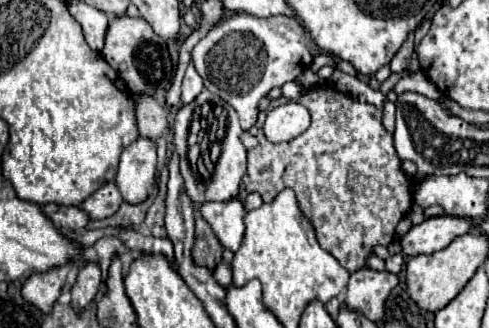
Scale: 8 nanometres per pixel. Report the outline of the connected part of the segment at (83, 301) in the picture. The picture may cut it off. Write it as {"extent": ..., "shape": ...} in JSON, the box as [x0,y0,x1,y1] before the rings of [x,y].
{"extent":[71,262,101,312],"shape":[[[87,262],[85,266],[81,266],[77,270],[77,278],[75,284],[71,288],[71,296],[73,296],[73,308],[77,312],[85,310],[89,306],[89,302],[95,298],[97,288],[101,284],[101,270],[95,262]]]}

